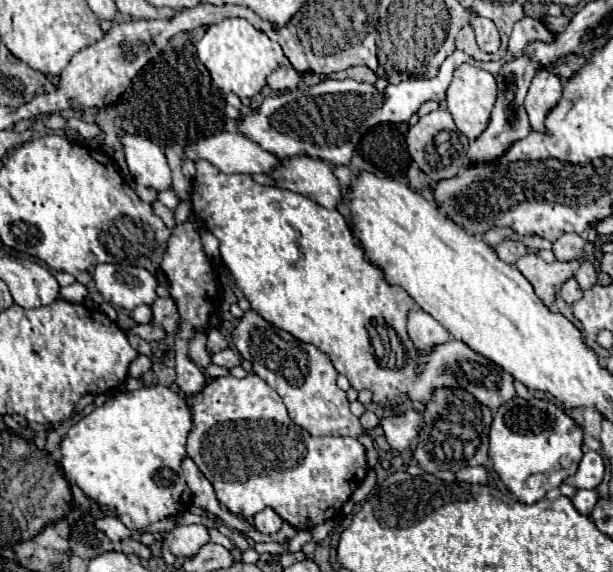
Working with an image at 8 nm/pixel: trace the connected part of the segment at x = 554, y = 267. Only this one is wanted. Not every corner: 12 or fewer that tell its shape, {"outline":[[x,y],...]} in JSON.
{"outline":[[585,243],[579,259],[545,263],[537,253],[517,261],[539,299],[551,307],[561,285],[595,255]]}

